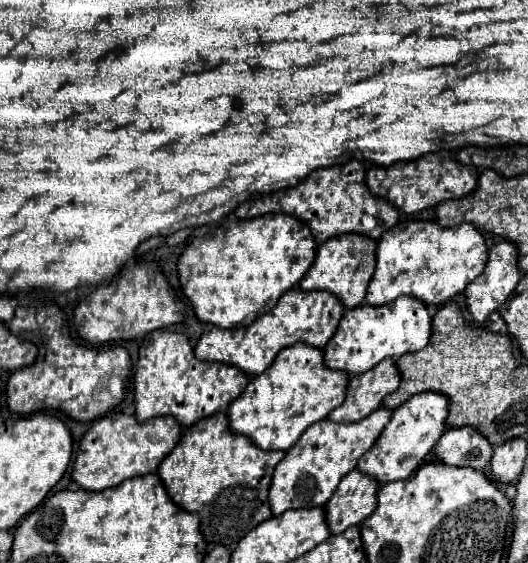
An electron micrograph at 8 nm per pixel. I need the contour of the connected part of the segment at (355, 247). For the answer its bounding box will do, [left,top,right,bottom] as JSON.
[300,234,376,308]

